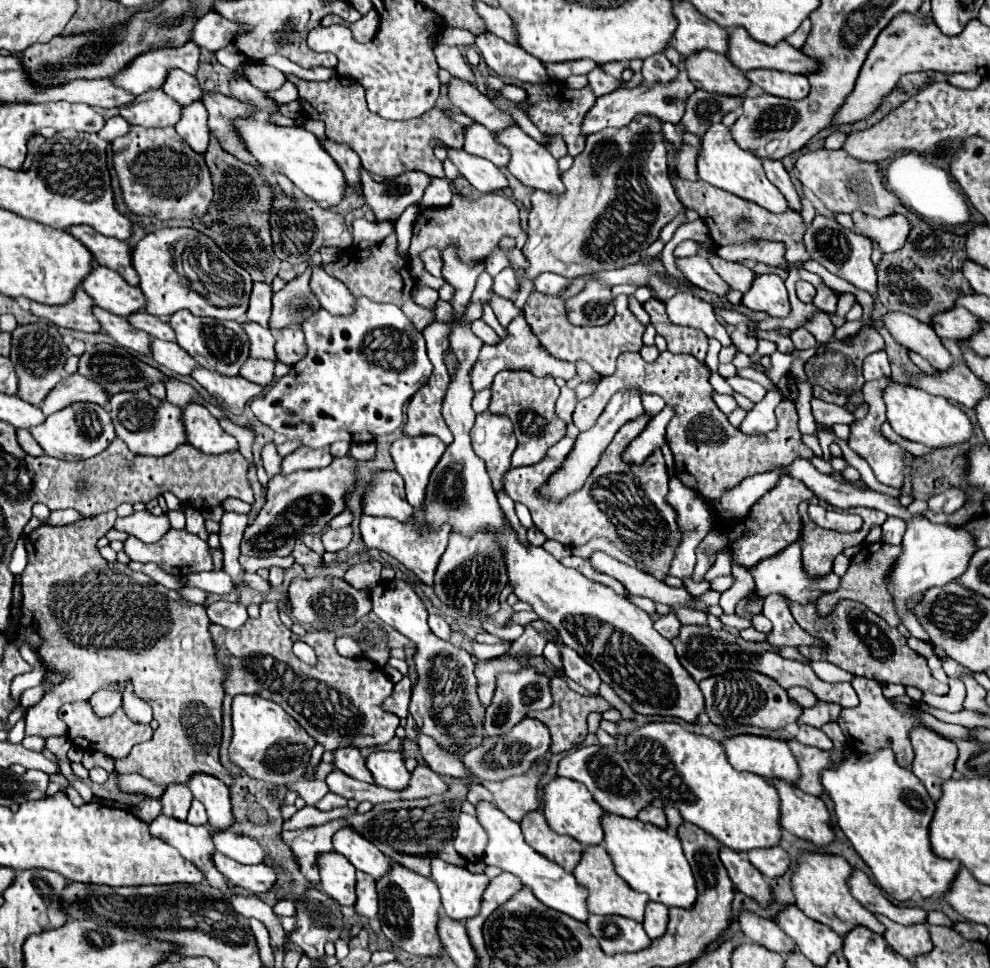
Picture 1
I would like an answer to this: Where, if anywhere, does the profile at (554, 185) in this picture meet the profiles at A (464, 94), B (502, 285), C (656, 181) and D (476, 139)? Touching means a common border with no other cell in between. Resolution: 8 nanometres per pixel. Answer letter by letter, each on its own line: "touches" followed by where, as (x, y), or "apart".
A: touches (503, 127)
B: apart
C: touches (551, 191)
D: touches (504, 147)

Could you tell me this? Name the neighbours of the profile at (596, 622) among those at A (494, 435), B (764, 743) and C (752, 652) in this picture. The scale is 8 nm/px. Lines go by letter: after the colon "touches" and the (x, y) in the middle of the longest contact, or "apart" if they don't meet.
A: touches (480, 457)
B: apart
C: touches (682, 664)

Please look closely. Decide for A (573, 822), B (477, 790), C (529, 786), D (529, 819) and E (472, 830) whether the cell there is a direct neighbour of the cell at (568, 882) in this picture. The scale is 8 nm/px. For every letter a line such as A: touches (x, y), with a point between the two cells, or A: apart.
A: apart
B: touches (484, 800)
C: touches (506, 814)
D: touches (534, 849)
E: touches (485, 835)

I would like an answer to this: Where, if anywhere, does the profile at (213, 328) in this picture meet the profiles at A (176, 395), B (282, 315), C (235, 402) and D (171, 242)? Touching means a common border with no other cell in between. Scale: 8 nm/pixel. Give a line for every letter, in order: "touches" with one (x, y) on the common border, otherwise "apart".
A: apart
B: apart
C: touches (217, 370)
D: touches (201, 315)

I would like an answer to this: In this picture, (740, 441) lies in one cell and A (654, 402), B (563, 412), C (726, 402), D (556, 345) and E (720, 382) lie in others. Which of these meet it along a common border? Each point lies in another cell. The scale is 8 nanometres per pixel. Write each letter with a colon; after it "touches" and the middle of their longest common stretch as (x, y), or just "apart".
A: touches (656, 394)
B: touches (573, 411)
C: touches (718, 405)
D: touches (616, 361)
E: touches (710, 381)

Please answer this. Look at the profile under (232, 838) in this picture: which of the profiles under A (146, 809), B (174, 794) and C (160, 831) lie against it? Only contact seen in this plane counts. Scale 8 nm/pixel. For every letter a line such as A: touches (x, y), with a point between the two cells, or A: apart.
A: apart
B: apart
C: touches (211, 841)

